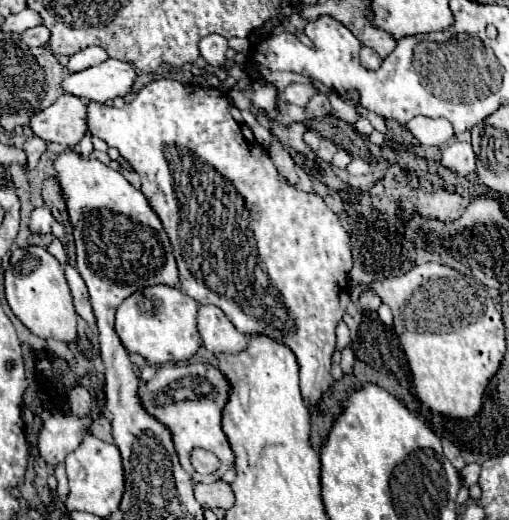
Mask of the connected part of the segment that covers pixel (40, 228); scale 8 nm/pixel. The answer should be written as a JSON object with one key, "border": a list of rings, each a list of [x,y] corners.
{"border":[[[34,208],[32,210],[32,218],[30,218],[30,230],[36,234],[48,234],[52,228],[54,216],[50,214],[50,210],[44,208]]]}

